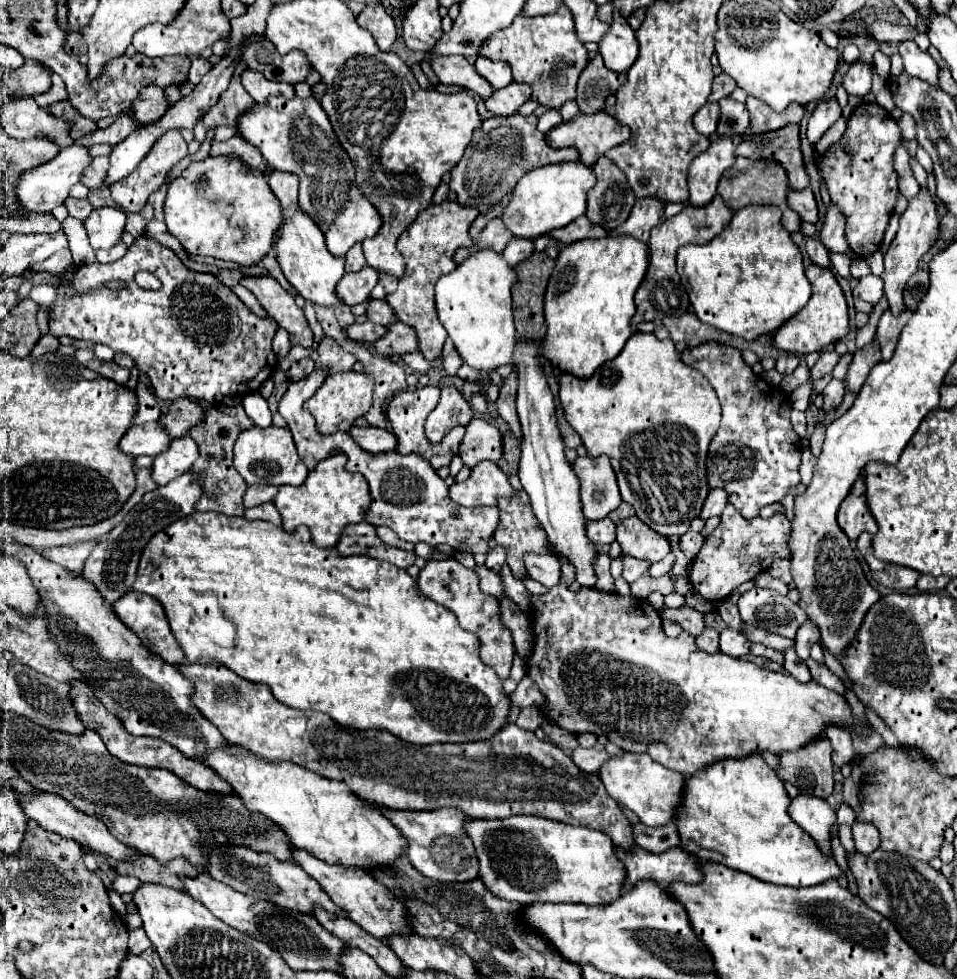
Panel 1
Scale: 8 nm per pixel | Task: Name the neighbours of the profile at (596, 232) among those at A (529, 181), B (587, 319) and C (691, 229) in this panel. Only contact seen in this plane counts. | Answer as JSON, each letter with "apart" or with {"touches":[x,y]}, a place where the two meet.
{"A":{"touches":[567,224]},"B":{"touches":[584,238]},"C":"apart"}

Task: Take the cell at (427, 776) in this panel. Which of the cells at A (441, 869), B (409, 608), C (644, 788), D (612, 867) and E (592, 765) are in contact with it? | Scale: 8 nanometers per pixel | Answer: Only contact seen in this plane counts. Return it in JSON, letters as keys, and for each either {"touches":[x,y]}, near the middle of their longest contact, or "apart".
{"A":{"touches":[428,810]},"B":{"touches":[332,717]},"C":{"touches":[606,790]},"D":{"touches":[551,821]},"E":{"touches":[578,766]}}

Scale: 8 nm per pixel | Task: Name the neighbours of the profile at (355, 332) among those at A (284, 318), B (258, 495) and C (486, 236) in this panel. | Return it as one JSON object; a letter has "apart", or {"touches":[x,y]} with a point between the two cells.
{"A":"apart","B":"apart","C":"apart"}

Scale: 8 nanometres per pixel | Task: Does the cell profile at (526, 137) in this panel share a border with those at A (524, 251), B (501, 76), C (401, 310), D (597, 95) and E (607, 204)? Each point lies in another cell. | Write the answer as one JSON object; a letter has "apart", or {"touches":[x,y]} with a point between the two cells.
{"A":"apart","B":"apart","C":{"touches":[468,206]},"D":"apart","E":"apart"}

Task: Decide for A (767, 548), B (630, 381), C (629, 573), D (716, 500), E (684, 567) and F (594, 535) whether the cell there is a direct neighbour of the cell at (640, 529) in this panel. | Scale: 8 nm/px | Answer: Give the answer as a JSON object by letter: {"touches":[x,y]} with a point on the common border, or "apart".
{"A":"apart","B":{"touches":[650,527]},"C":{"touches":[637,558]},"D":"apart","E":{"touches":[669,544]},"F":{"touches":[615,531]}}

